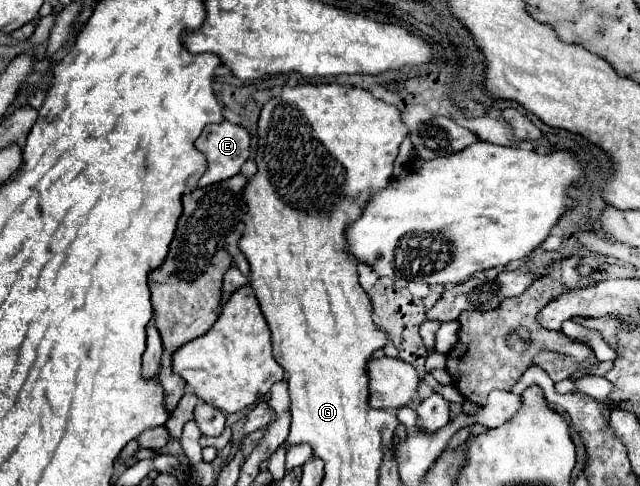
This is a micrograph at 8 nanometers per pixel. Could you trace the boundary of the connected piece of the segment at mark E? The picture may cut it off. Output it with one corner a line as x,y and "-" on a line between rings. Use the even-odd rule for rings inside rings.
229,121
213,123
203,129
195,147
201,149
209,163
205,175
199,179
199,187
205,187
239,173
249,157
249,133

